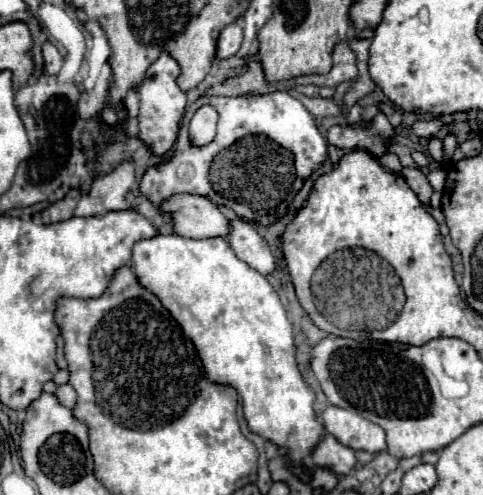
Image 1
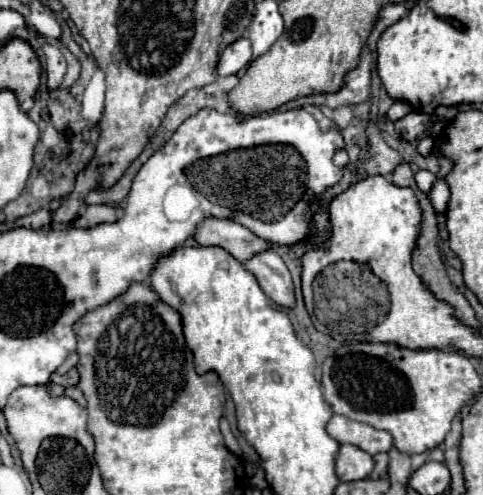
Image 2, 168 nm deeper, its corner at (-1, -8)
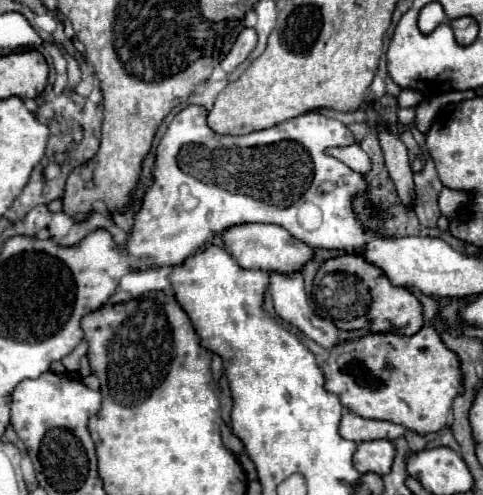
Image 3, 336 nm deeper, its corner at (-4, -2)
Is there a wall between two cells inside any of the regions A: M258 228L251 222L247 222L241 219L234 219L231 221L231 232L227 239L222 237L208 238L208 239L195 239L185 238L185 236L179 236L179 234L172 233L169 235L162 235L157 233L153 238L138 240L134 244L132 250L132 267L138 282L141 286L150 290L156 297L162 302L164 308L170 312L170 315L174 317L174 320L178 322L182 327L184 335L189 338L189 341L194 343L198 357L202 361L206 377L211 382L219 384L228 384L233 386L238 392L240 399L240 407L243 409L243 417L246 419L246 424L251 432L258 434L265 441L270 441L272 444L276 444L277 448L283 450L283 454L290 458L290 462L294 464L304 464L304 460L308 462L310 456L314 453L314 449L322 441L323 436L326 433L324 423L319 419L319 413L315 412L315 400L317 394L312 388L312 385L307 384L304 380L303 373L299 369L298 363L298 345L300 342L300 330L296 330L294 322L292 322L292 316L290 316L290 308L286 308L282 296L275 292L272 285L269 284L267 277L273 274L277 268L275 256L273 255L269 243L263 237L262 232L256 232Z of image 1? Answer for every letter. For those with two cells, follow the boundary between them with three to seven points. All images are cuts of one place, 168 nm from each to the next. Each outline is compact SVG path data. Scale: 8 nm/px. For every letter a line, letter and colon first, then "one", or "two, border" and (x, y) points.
A: two, border (227, 239), (227, 243), (238, 258), (266, 277)

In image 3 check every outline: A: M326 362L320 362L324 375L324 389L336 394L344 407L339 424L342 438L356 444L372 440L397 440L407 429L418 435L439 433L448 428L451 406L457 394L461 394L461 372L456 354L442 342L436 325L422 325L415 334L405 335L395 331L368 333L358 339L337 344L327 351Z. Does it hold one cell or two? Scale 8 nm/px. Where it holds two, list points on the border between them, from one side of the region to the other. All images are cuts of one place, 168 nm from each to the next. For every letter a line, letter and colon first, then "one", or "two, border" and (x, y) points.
A: two, border (344, 410), (353, 411), (371, 419), (387, 419), (401, 423), (407, 428)

